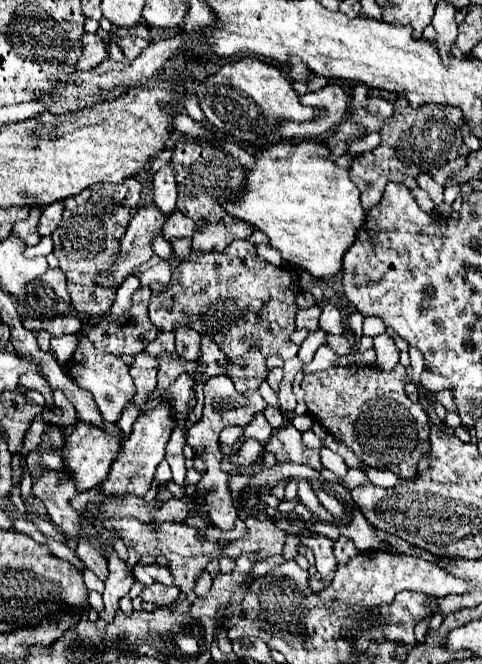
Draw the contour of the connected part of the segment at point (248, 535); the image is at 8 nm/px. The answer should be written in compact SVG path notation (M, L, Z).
M247 518L247 532L239 540L231 540L225 546L225 556L227 558L239 558L239 554L261 554L261 558L269 558L275 554L281 554L283 542L287 534L279 530L271 520L257 520L257 518Z

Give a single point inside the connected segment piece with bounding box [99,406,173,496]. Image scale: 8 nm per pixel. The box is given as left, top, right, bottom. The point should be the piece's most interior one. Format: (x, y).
(132, 472)

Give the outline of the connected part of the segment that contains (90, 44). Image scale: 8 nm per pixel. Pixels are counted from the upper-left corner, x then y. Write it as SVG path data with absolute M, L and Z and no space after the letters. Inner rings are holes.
M83 34L81 44L83 54L81 60L77 60L77 70L91 70L107 58L107 44L97 34Z

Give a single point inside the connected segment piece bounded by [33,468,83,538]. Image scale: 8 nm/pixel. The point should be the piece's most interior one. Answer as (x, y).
(55, 493)

